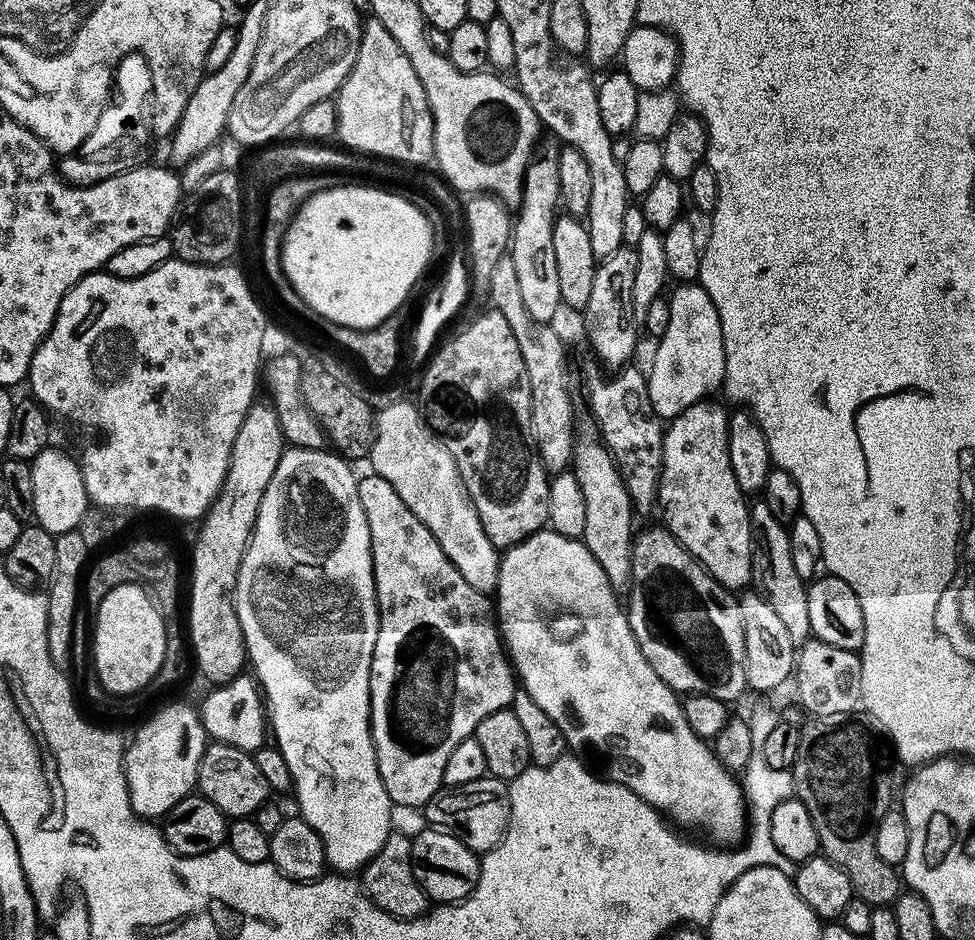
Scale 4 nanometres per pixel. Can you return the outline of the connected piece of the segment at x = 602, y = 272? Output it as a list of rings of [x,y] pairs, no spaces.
[[[635,247],[619,248],[610,254],[610,258],[599,261],[594,274],[594,287],[590,289],[590,302],[586,302],[582,309],[584,324],[588,327],[588,340],[592,343],[591,355],[605,369],[612,368],[608,370],[625,367],[636,352],[638,323],[632,313],[631,290],[637,265]]]

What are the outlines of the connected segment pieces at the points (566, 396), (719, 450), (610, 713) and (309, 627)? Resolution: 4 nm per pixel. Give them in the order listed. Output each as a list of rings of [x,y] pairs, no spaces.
[[[505,254],[497,262],[486,293],[492,299],[489,300],[491,307],[501,312],[506,322],[510,322],[510,330],[514,330],[514,342],[518,342],[518,350],[522,350],[522,362],[526,362],[526,378],[530,378],[530,426],[538,458],[549,474],[565,471],[572,463],[578,417],[572,409],[572,394],[568,390],[568,352],[564,349],[564,340],[552,329],[551,323],[535,321],[526,310],[510,255]]]
[[[705,398],[690,405],[672,418],[664,429],[662,446],[662,466],[660,467],[660,487],[658,508],[664,511],[663,523],[691,556],[705,568],[724,588],[744,590],[751,585],[751,515],[749,501],[730,470],[728,453],[728,417],[720,404],[711,404]]]
[[[541,530],[532,536],[527,536],[524,540],[519,540],[499,559],[500,573],[497,576],[497,586],[494,591],[494,611],[505,649],[523,691],[528,692],[530,698],[534,698],[534,702],[538,702],[538,706],[542,706],[542,710],[546,710],[546,714],[550,714],[550,718],[554,718],[554,722],[558,722],[564,735],[565,745],[573,753],[583,754],[587,757],[607,779],[613,780],[615,784],[626,786],[631,792],[638,794],[638,798],[651,804],[669,821],[675,822],[677,825],[689,824],[692,828],[701,828],[702,831],[709,832],[717,840],[713,841],[720,846],[732,846],[743,841],[749,822],[741,781],[729,769],[725,768],[722,761],[716,757],[715,751],[701,740],[698,734],[694,734],[694,730],[690,730],[690,722],[686,722],[681,697],[673,692],[670,686],[666,686],[666,682],[662,682],[662,678],[658,678],[658,674],[654,674],[654,666],[650,666],[650,662],[646,662],[646,654],[642,654],[642,650],[630,630],[627,611],[622,607],[621,601],[620,604],[616,601],[617,593],[609,586],[602,566],[598,566],[598,562],[594,562],[594,554],[590,554],[590,550],[586,550],[583,539],[571,540],[557,532]]]
[[[289,447],[278,462],[278,470],[274,470],[274,478],[270,478],[270,486],[266,486],[266,494],[262,494],[262,506],[258,506],[256,524],[252,527],[252,537],[244,551],[244,557],[238,570],[234,603],[238,622],[244,635],[244,650],[247,663],[262,689],[266,701],[266,716],[270,721],[270,732],[276,735],[275,747],[279,748],[284,765],[288,768],[288,779],[291,791],[296,791],[296,800],[300,803],[299,815],[322,838],[322,846],[326,850],[327,867],[340,874],[359,873],[382,850],[382,842],[393,832],[391,826],[391,810],[393,803],[386,794],[386,786],[378,774],[376,751],[372,745],[372,727],[368,725],[370,718],[370,662],[374,658],[374,642],[378,642],[378,626],[380,625],[380,608],[376,604],[376,587],[372,573],[372,547],[370,546],[370,526],[366,522],[366,514],[362,510],[362,502],[358,498],[358,476],[352,473],[353,465],[345,457],[332,450],[319,448]]]

